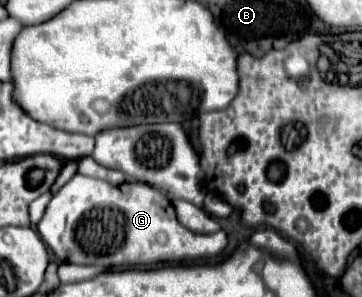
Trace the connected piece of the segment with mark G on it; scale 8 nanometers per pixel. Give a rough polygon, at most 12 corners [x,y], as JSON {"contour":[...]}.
{"contour":[[79,173],[37,231],[99,267],[217,257],[225,231],[183,227],[145,183]]}

